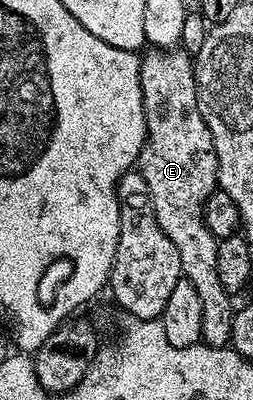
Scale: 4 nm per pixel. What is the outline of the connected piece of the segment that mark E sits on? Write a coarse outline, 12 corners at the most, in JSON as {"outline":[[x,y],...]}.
{"outline":[[141,58],[139,173],[203,304],[201,342],[230,345],[234,299],[205,223],[217,184],[193,58]]}

